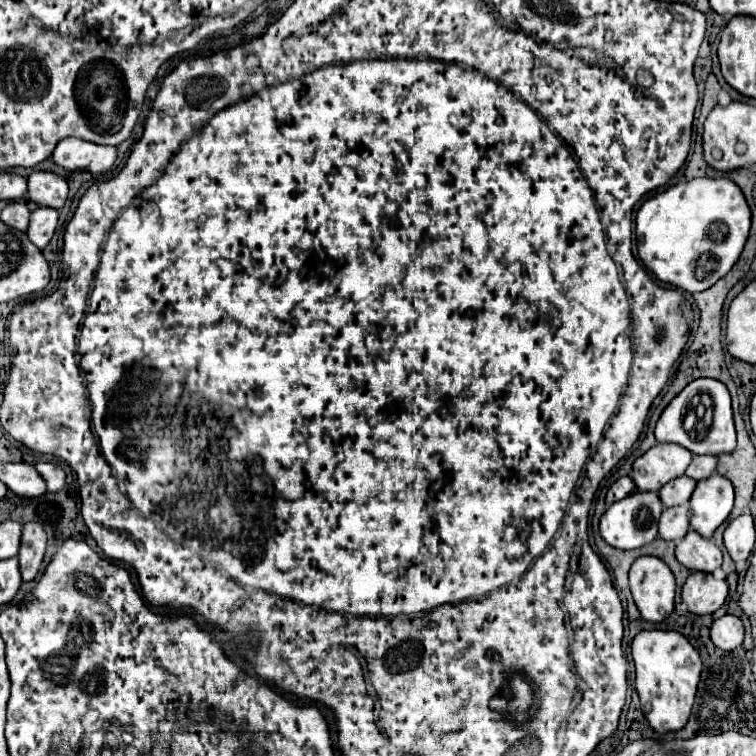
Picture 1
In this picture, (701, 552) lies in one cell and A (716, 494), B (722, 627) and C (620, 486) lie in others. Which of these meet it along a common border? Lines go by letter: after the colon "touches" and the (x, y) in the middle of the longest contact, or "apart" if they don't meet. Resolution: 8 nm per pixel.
A: touches (700, 534)
B: apart
C: apart

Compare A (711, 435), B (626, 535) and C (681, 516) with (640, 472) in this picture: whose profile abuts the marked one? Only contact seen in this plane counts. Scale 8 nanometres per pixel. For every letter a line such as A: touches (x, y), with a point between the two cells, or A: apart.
A: touches (678, 445)
B: touches (647, 491)
C: apart

